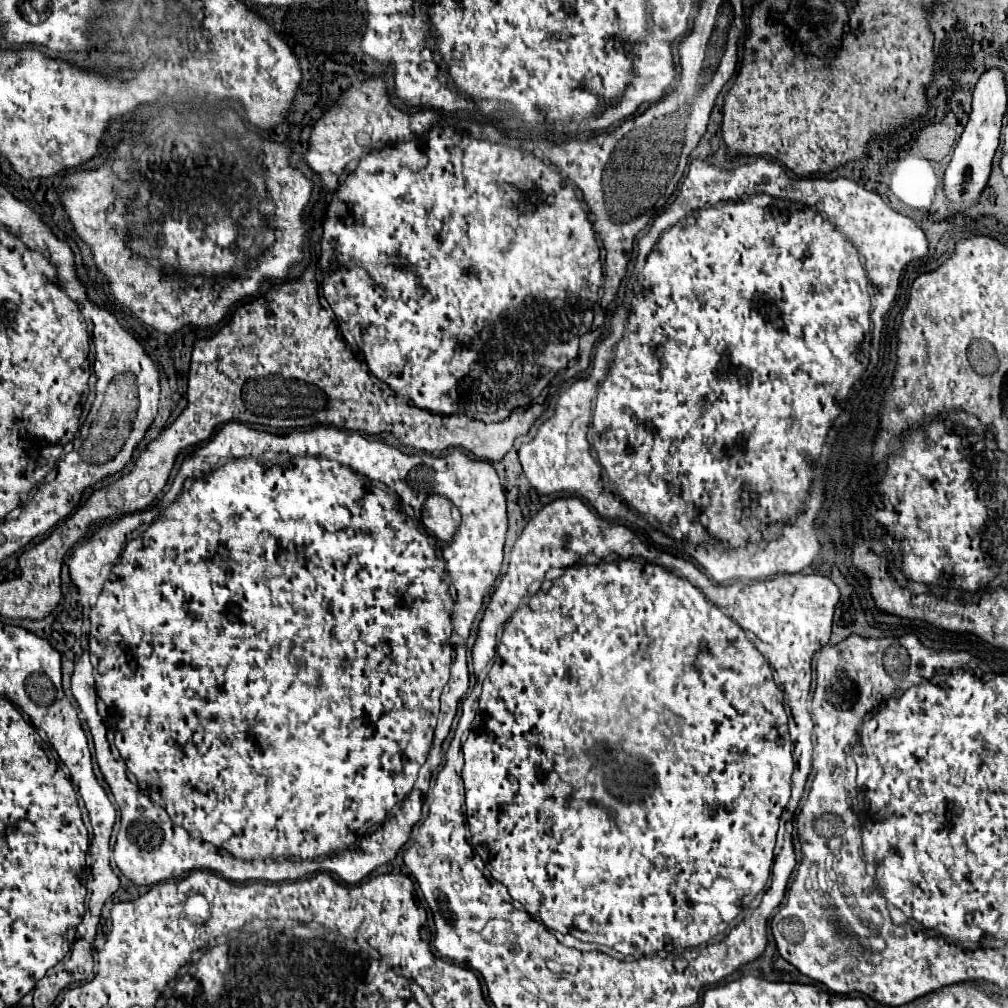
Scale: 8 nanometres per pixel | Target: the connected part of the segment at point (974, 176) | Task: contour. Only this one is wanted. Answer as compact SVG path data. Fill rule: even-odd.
M988 69L976 83L974 89L974 101L972 101L972 113L970 121L964 127L964 133L954 149L952 161L946 167L944 175L944 191L948 197L950 207L954 211L964 211L976 203L980 197L982 189L986 187L990 169L992 169L992 159L998 149L998 137L1000 137L1000 125L1002 117L1006 113L1006 81L1004 81L1004 71L1002 69Z

